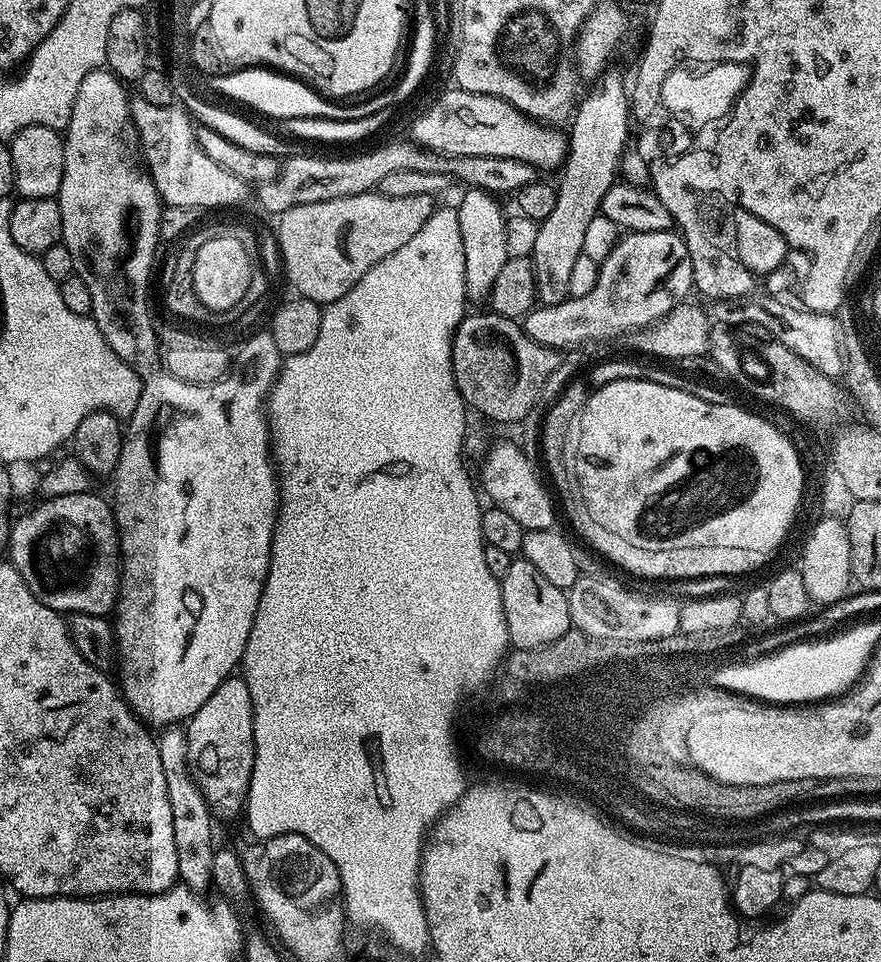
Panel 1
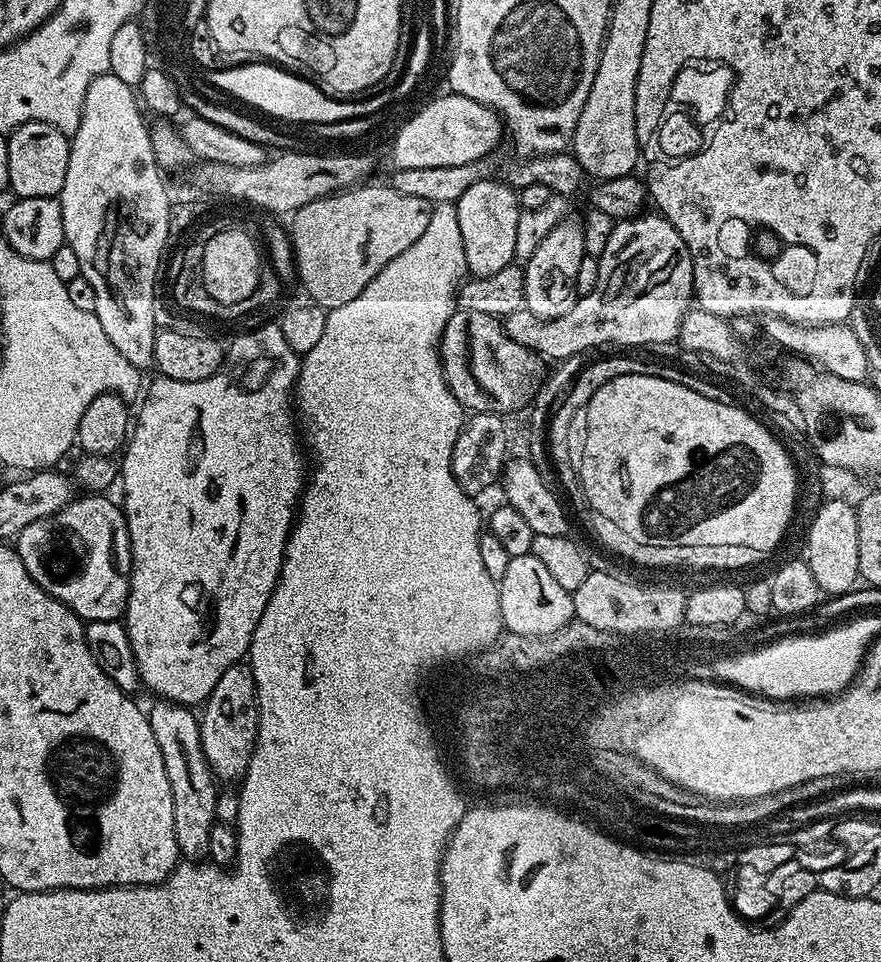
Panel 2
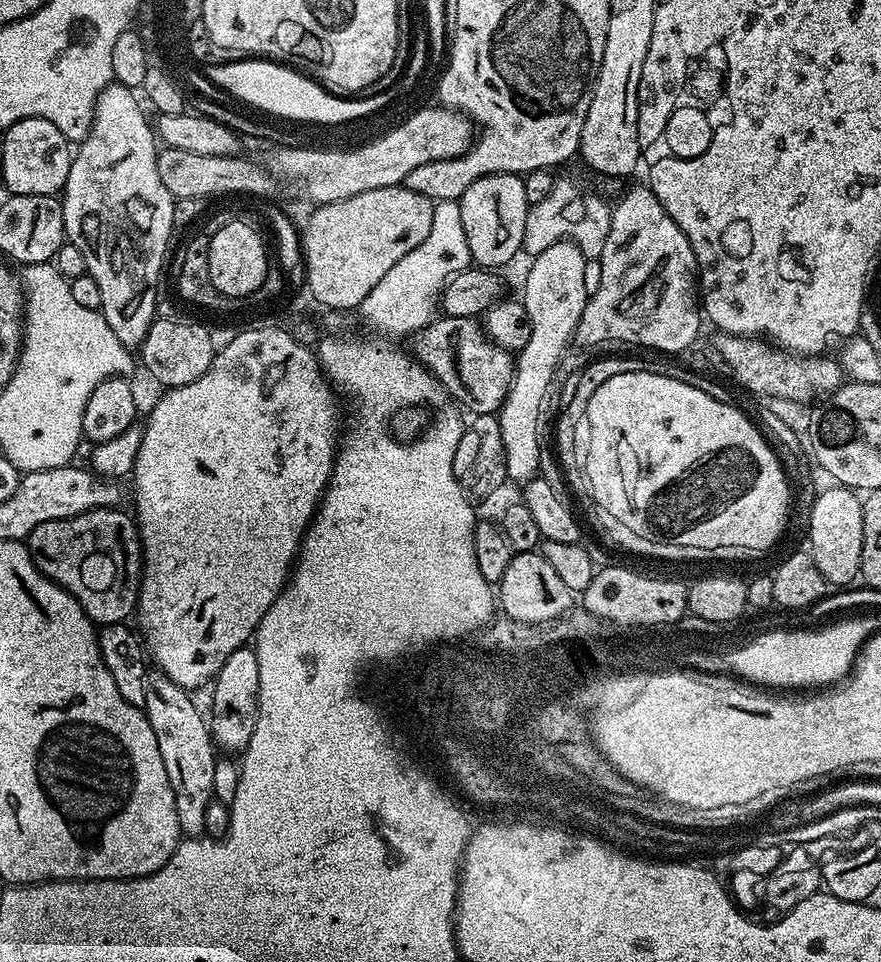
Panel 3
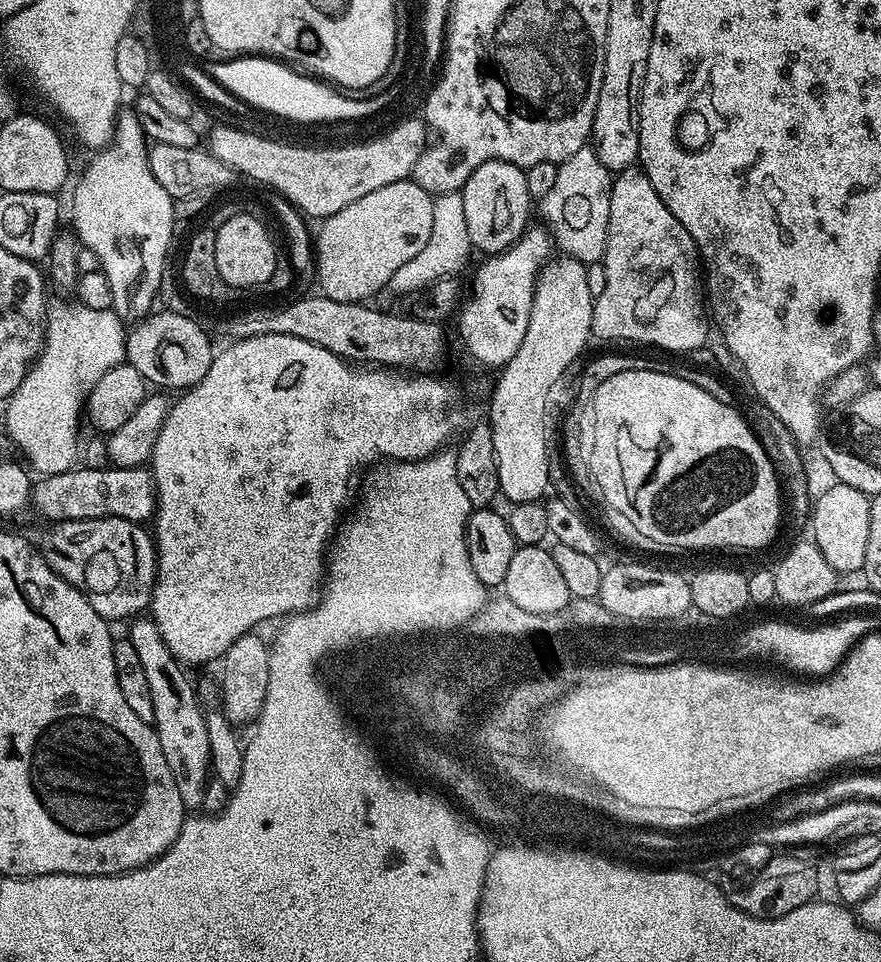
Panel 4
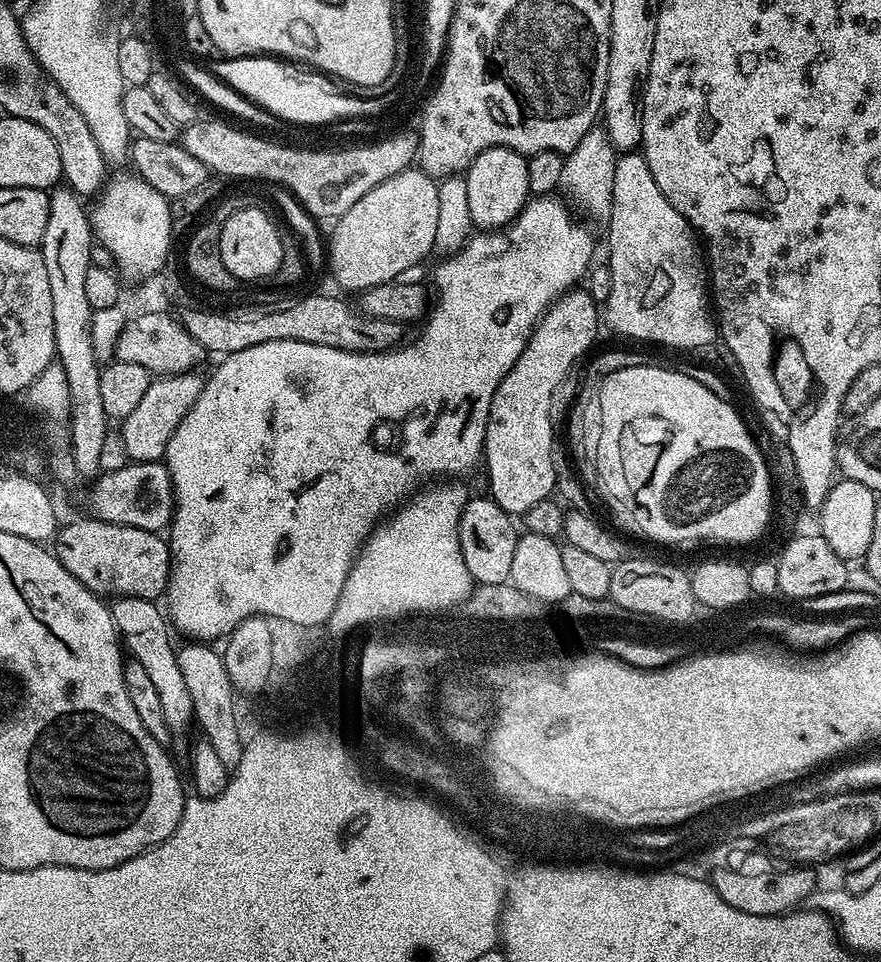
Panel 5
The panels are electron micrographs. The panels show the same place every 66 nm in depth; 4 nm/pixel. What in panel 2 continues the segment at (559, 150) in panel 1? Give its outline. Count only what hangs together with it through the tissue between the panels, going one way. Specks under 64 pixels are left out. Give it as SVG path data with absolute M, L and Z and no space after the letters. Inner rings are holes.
M447 94L448 96L436 96L429 104L424 104L400 129L396 132L396 141L392 144L392 168L396 170L403 170L406 168L445 168L446 166L466 166L472 164L475 160L483 160L491 157L491 152L495 150L500 144L500 139L505 139L506 125L503 120L500 119L500 115L493 110L493 108L487 108L482 102L474 102L474 98L466 98L465 96L458 96L455 94Z

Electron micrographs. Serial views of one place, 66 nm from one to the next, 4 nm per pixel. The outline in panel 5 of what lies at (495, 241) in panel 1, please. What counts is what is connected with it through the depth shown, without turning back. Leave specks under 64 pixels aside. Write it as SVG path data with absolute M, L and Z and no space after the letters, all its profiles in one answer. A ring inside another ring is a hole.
M491 148L478 158L463 173L466 182L468 219L477 229L499 230L508 227L519 216L530 199L526 182L526 157L509 148Z

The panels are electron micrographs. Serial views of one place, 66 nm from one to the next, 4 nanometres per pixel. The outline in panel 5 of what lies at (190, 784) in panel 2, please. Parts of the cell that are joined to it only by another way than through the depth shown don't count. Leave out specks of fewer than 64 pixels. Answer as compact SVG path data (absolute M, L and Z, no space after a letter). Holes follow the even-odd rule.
M122 596L113 599L110 607L117 633L122 637L127 655L133 660L142 662L152 684L158 690L158 699L162 702L166 726L171 730L173 737L180 738L186 735L188 727L192 728L194 724L190 691L186 688L186 681L178 664L177 645L172 645L172 640L168 637L170 624L161 605L155 600Z

